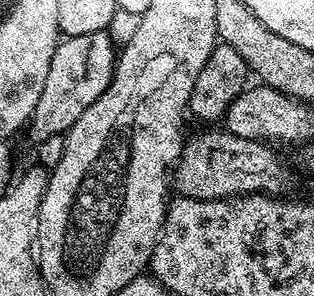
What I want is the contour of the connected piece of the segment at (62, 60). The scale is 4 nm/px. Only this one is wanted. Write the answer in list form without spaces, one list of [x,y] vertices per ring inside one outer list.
[[[100,29],[58,42],[43,92],[39,95],[39,101],[27,126],[32,144],[39,144],[52,135],[67,133],[79,121],[79,115],[83,115],[83,111],[91,107],[91,103],[95,103],[95,99],[99,99],[103,91],[107,91],[113,78],[113,69],[117,65],[115,45],[113,49],[113,41],[109,35],[106,30]]]

